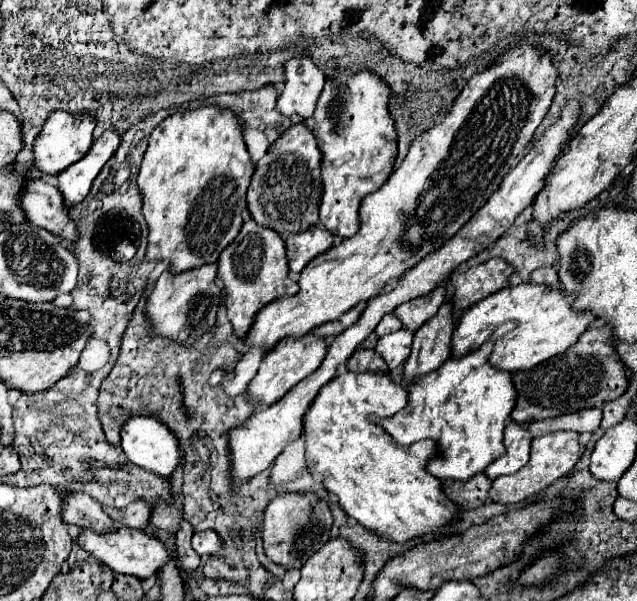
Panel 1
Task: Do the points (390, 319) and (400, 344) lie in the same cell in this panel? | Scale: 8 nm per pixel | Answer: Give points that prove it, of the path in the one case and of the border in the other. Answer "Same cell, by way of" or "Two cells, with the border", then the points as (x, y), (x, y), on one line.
Two cells, with the border (379, 337), (391, 334), (392, 332), (396, 332), (396, 330), (399, 330), (403, 327)

